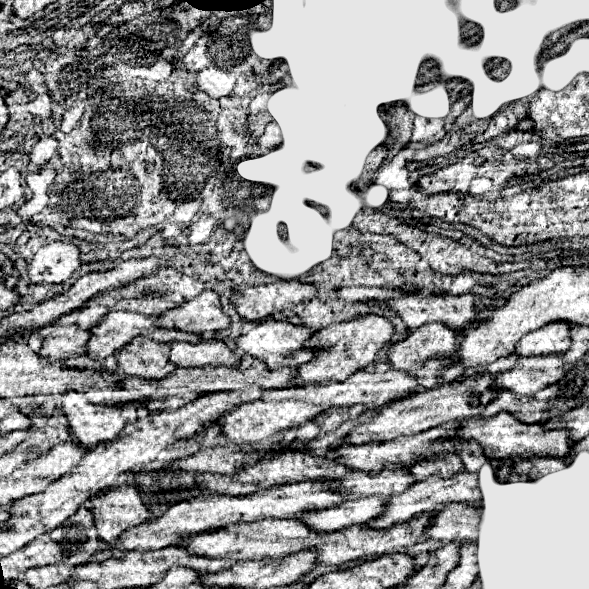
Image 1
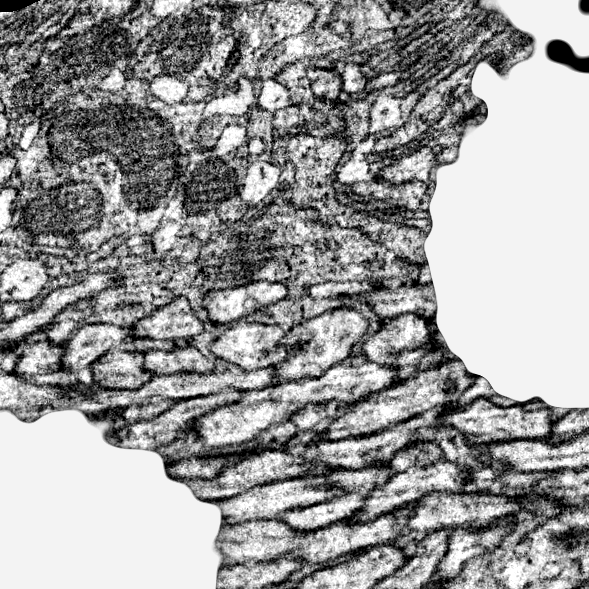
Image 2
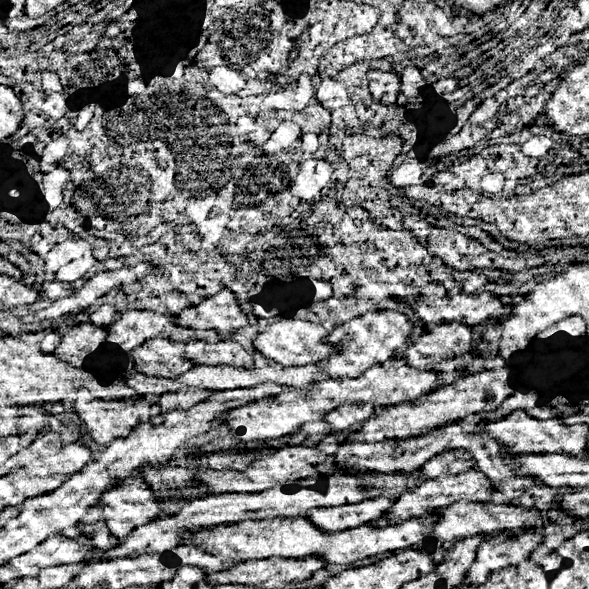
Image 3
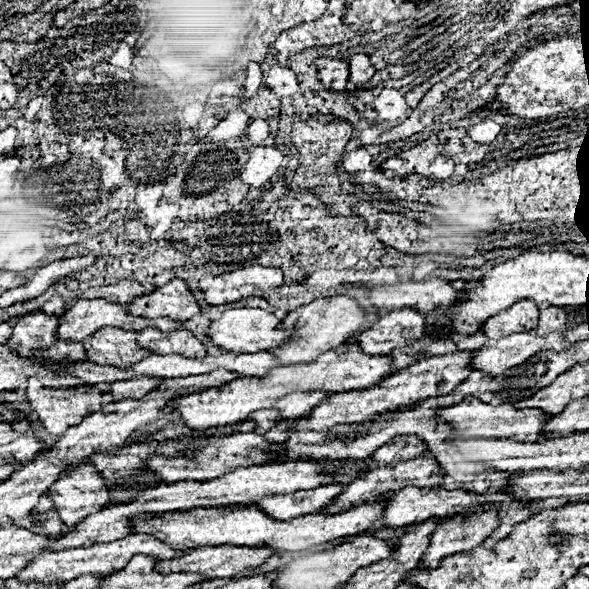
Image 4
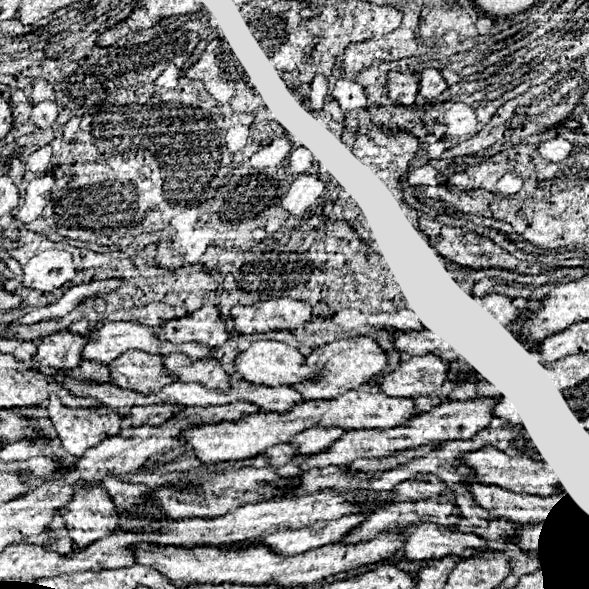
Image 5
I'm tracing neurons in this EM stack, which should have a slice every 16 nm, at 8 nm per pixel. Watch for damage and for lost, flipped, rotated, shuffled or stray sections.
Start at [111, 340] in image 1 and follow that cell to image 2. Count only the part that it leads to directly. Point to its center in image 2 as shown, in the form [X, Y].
[87, 347]

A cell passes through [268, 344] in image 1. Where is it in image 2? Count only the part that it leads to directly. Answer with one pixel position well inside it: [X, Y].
[253, 346]

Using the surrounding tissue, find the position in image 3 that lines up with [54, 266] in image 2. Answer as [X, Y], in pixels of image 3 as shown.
[101, 249]

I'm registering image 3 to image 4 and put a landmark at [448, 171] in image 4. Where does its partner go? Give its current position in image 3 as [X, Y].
[499, 186]

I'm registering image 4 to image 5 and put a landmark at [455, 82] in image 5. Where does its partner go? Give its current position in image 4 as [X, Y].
[383, 66]

